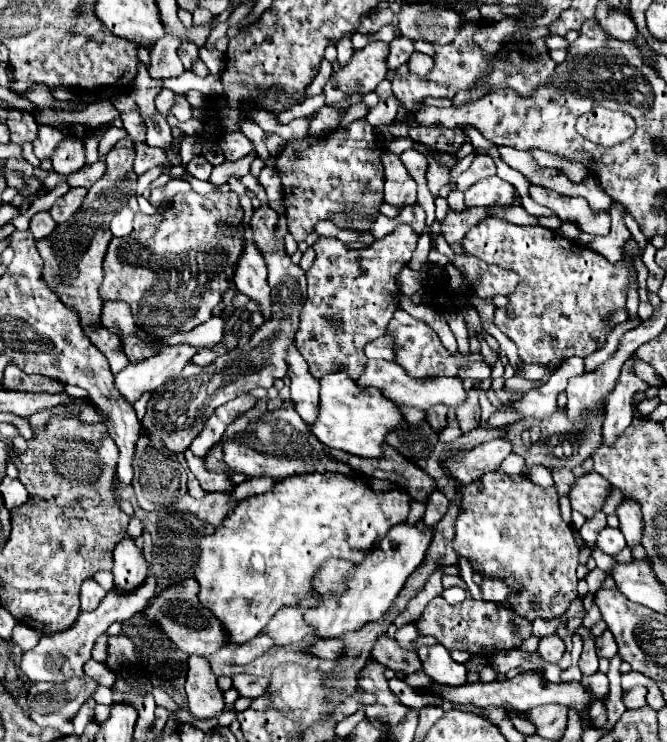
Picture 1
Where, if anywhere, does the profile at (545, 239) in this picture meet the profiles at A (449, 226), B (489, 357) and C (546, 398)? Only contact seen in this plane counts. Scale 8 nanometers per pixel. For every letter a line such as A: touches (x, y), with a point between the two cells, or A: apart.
A: touches (471, 227)
B: apart
C: touches (573, 356)

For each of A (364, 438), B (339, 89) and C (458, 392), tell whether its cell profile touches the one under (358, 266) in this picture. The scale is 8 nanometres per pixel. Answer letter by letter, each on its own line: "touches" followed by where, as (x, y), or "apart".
A: touches (346, 372)
B: apart
C: touches (363, 370)

